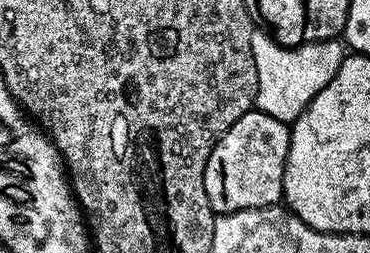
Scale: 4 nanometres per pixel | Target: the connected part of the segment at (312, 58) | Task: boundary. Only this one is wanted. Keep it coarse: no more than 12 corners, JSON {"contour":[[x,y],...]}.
{"contour":[[255,29],[255,107],[288,125],[333,81],[339,39],[282,47]]}

